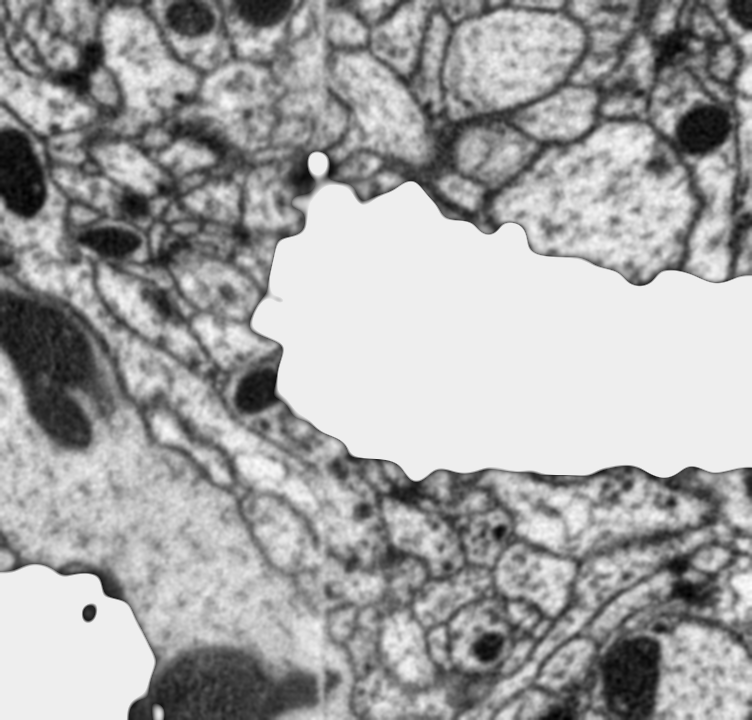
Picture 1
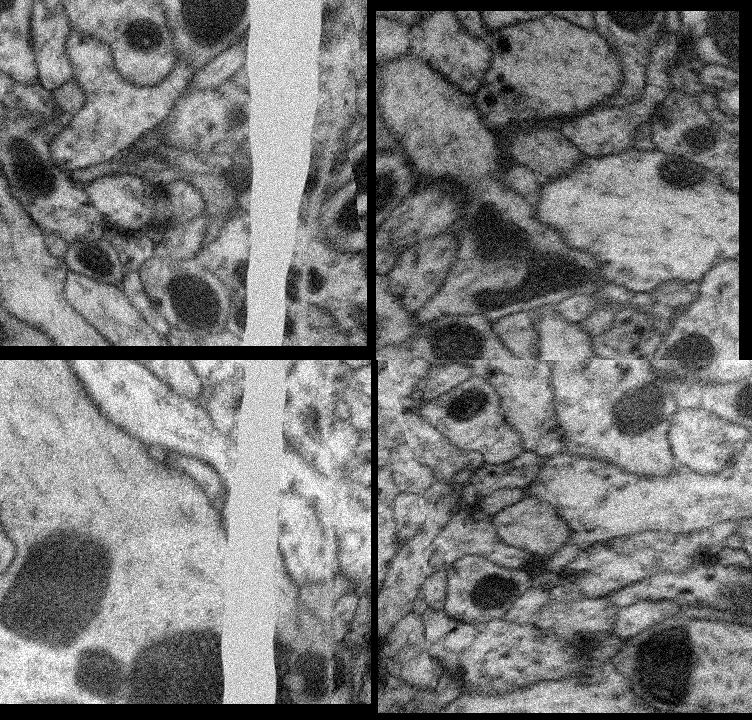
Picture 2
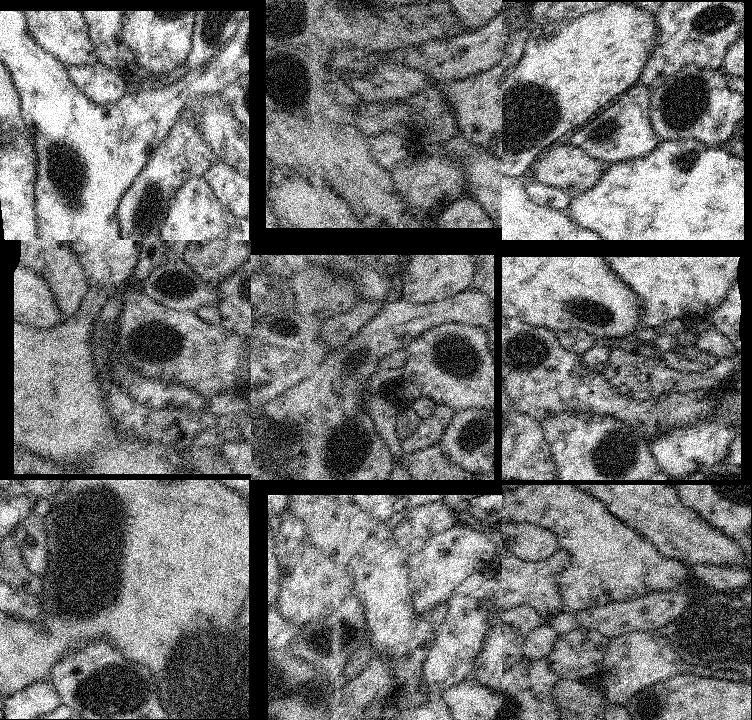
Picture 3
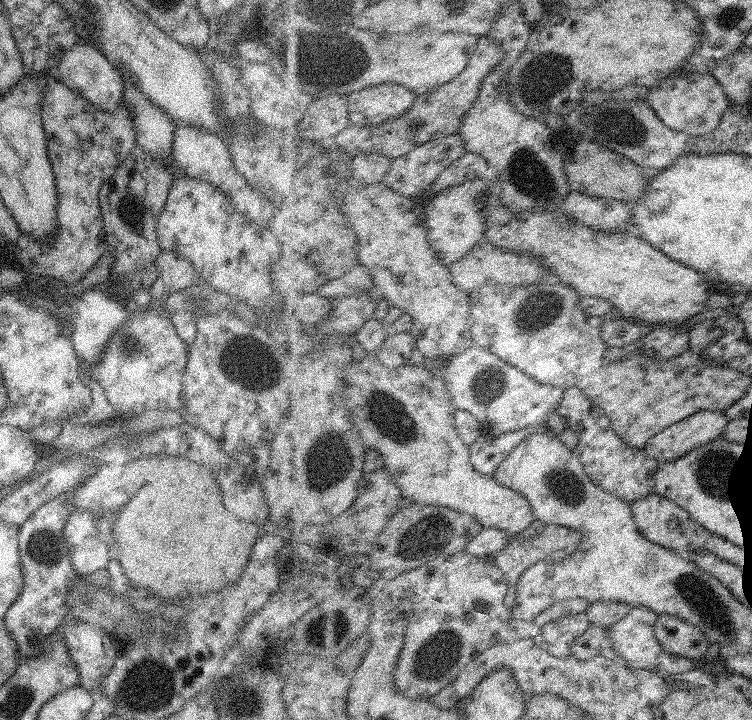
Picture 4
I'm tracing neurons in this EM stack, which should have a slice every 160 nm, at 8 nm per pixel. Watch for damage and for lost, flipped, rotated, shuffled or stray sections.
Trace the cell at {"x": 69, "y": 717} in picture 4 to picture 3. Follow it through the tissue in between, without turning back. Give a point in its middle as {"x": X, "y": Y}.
{"x": 35, "y": 700}

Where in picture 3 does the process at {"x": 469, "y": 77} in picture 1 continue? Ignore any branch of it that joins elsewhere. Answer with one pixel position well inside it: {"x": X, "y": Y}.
{"x": 568, "y": 74}

